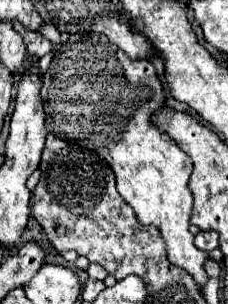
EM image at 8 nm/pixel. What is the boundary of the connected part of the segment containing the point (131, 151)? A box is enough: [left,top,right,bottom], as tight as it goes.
[41,33,209,285]

